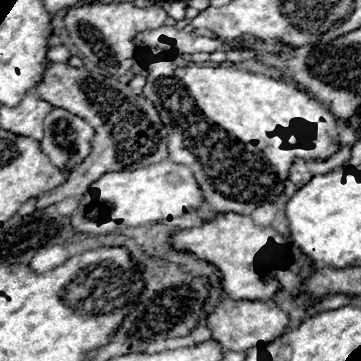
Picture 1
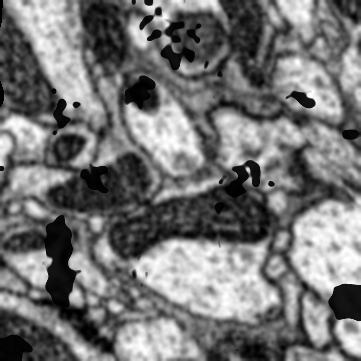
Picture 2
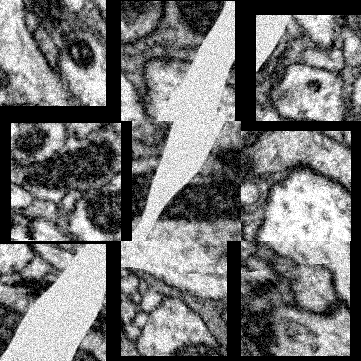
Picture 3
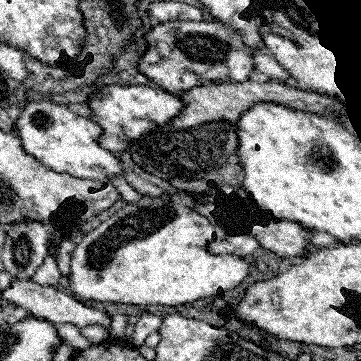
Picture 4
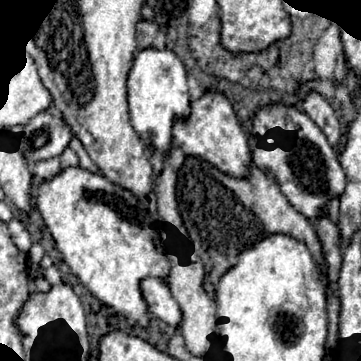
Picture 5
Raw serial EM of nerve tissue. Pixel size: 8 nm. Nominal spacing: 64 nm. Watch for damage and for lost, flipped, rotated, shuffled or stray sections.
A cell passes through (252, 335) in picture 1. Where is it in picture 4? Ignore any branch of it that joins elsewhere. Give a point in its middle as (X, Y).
(181, 56)

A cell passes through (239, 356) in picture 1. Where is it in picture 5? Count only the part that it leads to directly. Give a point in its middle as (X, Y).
(315, 107)

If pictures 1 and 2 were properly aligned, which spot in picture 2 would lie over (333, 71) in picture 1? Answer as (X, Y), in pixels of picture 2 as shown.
(242, 356)

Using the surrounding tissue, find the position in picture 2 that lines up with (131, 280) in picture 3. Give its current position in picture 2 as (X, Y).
(119, 290)

